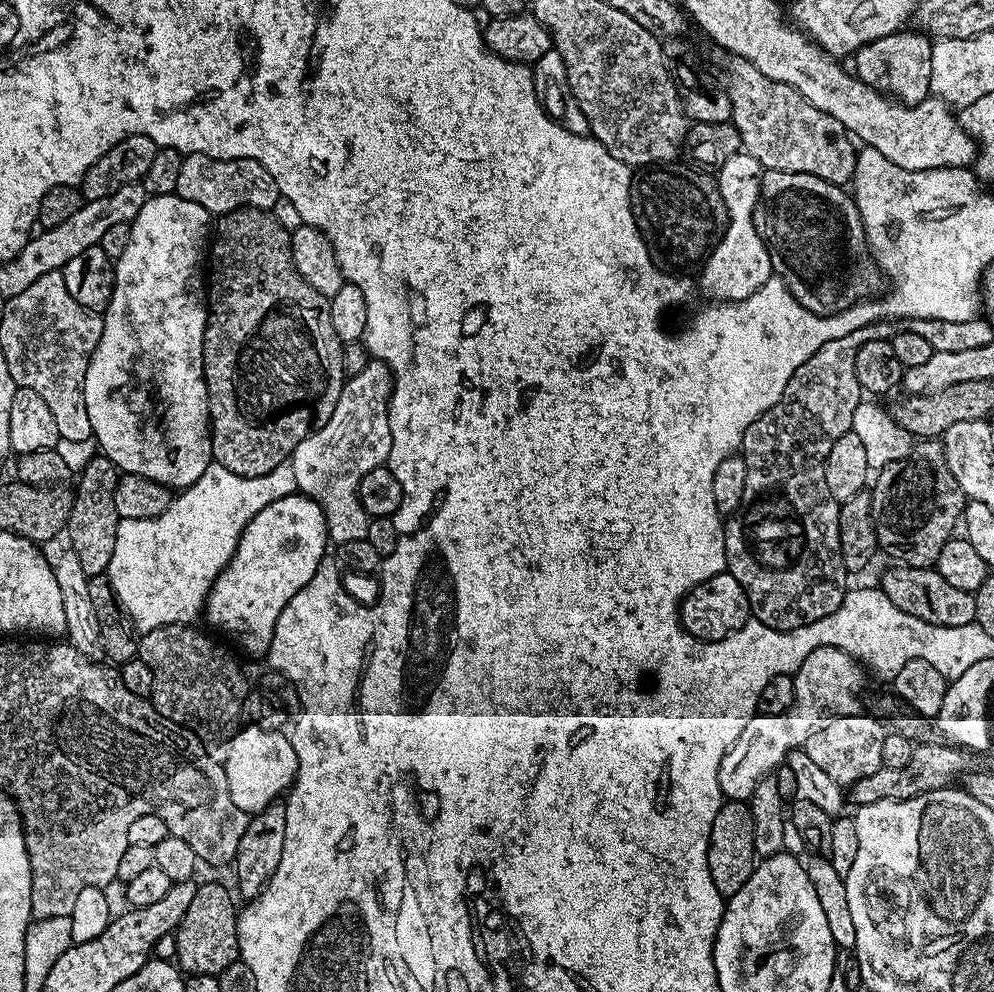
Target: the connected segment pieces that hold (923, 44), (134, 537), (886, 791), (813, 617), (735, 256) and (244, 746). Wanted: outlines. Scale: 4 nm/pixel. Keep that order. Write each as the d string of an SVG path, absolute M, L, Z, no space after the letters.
M919 30L908 31L892 32L889 36L883 36L859 48L854 54L854 61L856 60L854 72L862 82L877 88L885 96L911 106L929 99L932 90L930 58L933 41Z
M213 462L206 466L206 470L202 470L202 478L183 489L162 514L145 520L121 520L116 525L114 554L110 558L106 575L112 584L117 604L123 615L134 625L135 631L143 634L160 628L163 624L189 624L194 619L192 617L199 617L212 583L228 565L228 559L234 554L240 535L254 518L254 514L258 514L258 510L270 506L270 502L277 501L278 498L293 495L297 491L296 486L291 463L276 466L269 474L243 476Z
M920 742L916 744L914 754L910 757L910 766L902 766L902 770L879 768L874 774L862 778L850 785L850 800L853 805L873 804L887 800L905 800L918 794L930 794L930 790L951 788L964 776L973 771L973 757L967 751L948 742Z
M881 318L875 324L868 324L864 328L854 330L834 342L826 342L814 355L806 358L806 362L802 362L802 366L798 366L798 370L794 370L790 382L786 382L786 390L782 390L782 398L778 398L776 405L770 410L766 410L766 414L758 417L746 430L742 445L742 455L746 462L746 490L742 490L740 509L731 513L724 525L724 545L726 546L726 562L728 563L726 571L734 578L738 578L738 582L748 599L751 615L758 622L762 622L765 628L773 628L779 632L789 632L798 626L818 622L818 618L826 618L826 614L834 614L834 610L838 610L838 606L842 606L844 593L850 587L850 581L848 581L850 580L850 573L844 568L842 554L840 553L840 543L838 542L840 506L838 501L830 494L830 490L826 490L826 470L824 467L826 466L826 458L830 454L830 446L834 446L834 442L838 442L838 438L842 438L848 432L851 432L852 423L854 422L854 410L862 402L862 393L858 382L854 378L856 352L866 342L891 338L896 335L897 331L897 321L891 318Z
M743 150L718 165L714 179L728 211L728 222L724 225L724 235L719 244L712 249L699 269L700 288L708 295L709 301L727 302L750 298L750 294L754 294L774 274L770 254L752 221L752 212L760 200L761 175L760 163Z
M248 724L234 734L230 754L226 754L223 766L226 786L230 786L234 806L243 812L255 814L277 803L291 789L296 781L298 758L294 754L291 739L283 731L275 732L259 728L257 724Z

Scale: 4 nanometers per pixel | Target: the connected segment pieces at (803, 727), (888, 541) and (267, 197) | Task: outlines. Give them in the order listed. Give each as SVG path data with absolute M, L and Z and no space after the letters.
M822 646L818 650L814 650L814 654L810 654L806 658L806 662L802 662L802 666L794 674L795 702L782 714L752 716L750 722L746 722L746 730L742 730L742 734L738 734L738 742L734 742L734 746L730 746L730 750L726 750L726 754L722 758L722 766L718 766L718 786L721 797L724 800L747 802L754 794L754 786L758 786L758 782L762 782L762 778L773 775L776 769L787 761L791 752L803 749L806 738L810 738L810 734L814 734L814 730L818 730L825 720L829 720L831 716L857 715L861 711L860 687L864 684L864 676L866 677L865 669L850 654L846 654L834 646Z
M924 438L906 460L890 462L879 469L880 476L871 485L872 517L879 551L909 568L931 568L942 554L942 546L953 539L961 523L966 497L946 462L943 443Z
M193 152L184 156L175 195L190 202L198 202L198 206L202 206L216 218L242 207L272 210L282 199L270 170L266 170L266 166L262 166L258 161L215 160L206 154Z

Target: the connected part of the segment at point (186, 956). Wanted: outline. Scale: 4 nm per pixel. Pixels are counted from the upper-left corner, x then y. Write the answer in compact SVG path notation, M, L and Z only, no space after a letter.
M201 883L197 887L194 899L186 910L186 918L182 918L175 930L177 952L174 960L181 973L219 976L222 970L226 970L226 966L238 959L238 904L236 908L232 901L233 893L229 892L220 884Z

